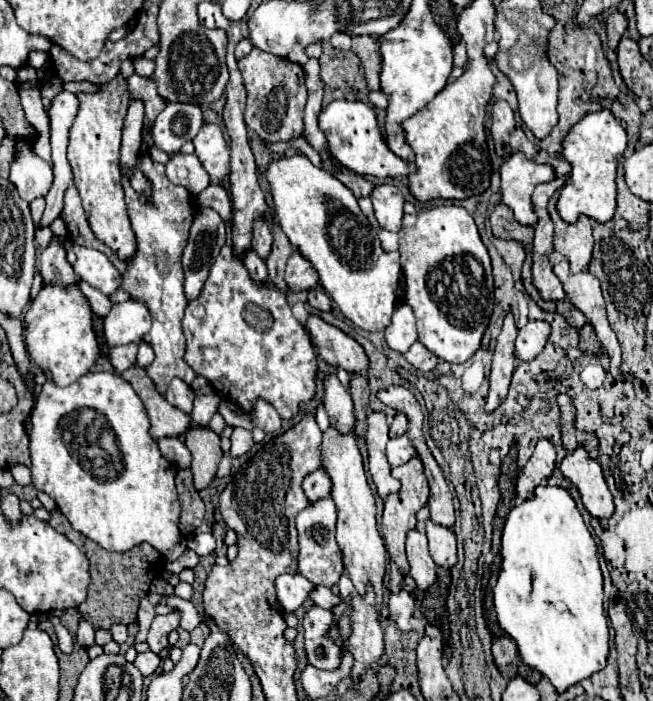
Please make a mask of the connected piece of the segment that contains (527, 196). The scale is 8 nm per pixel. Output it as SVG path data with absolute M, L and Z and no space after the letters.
M513 153L501 167L501 195L503 203L513 209L515 219L523 225L535 225L537 215L533 211L531 195L539 183L555 179L551 165L539 165L527 159L523 153Z

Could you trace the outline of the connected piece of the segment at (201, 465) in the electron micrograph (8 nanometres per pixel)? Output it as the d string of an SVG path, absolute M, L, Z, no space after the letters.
M193 427L187 433L185 445L189 447L189 451L193 455L195 489L201 491L213 481L213 477L217 473L217 465L223 457L221 437L215 431L211 431L209 427Z

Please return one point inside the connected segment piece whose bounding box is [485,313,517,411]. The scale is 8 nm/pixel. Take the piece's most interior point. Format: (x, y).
(504, 360)

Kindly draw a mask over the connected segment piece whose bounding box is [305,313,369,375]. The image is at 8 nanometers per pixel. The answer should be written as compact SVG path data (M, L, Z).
M309 315L305 321L305 327L311 335L311 341L317 345L317 351L323 361L327 361L333 367L345 369L351 375L365 375L369 369L369 359L365 355L365 349L349 335L345 335L341 329L325 323L317 315Z

